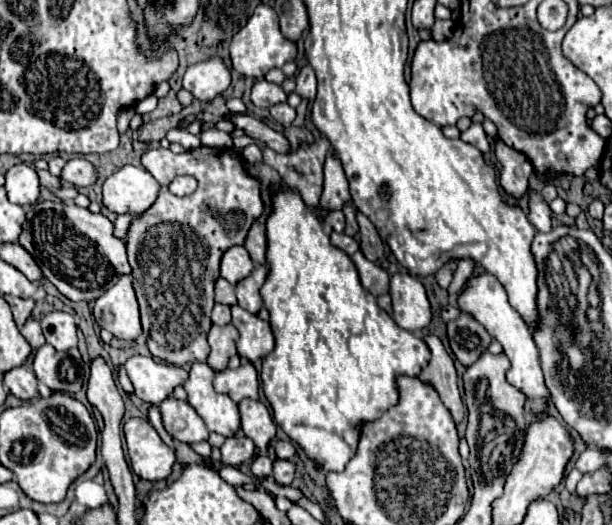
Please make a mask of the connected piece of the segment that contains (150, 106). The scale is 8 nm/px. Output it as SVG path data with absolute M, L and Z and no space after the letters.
M152 94L146 97L146 99L143 99L142 101L136 103L136 105L134 105L134 110L136 113L140 115L150 113L156 109L157 102L158 102L157 97L154 94Z

